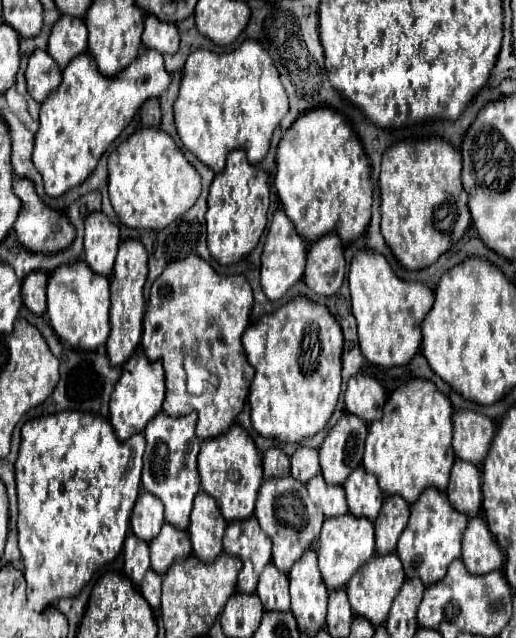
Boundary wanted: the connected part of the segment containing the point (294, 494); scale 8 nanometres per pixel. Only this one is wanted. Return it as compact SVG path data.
M292 477L266 479L260 487L254 515L260 523L260 527L272 539L272 563L284 573L288 573L292 569L296 559L300 559L300 555L308 547L314 547L316 539L320 537L320 527L326 519L324 513L308 497L306 487Z

